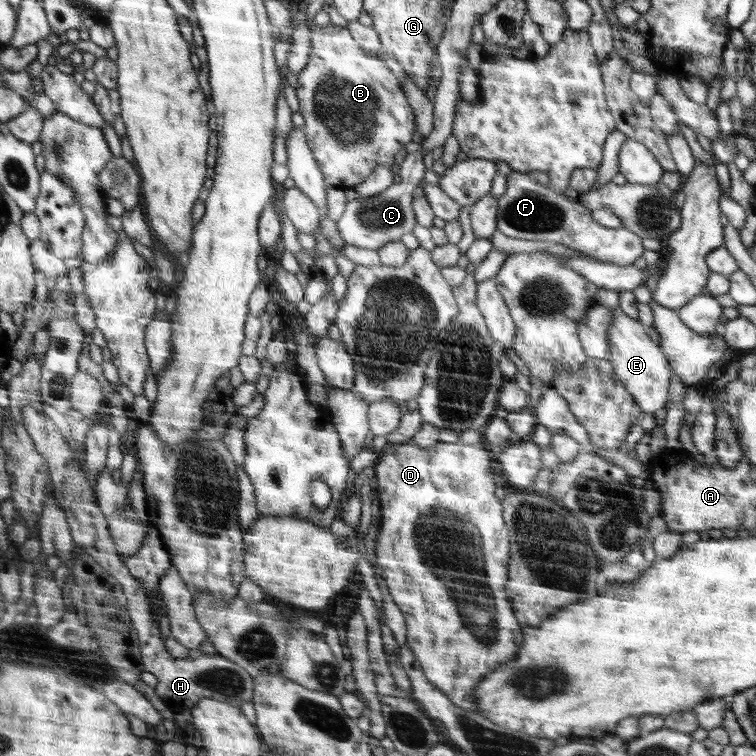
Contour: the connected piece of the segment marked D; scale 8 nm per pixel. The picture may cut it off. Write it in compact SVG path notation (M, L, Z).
M412 440L407 443L387 443L383 448L382 455L378 456L375 469L377 487L374 491L380 503L378 547L376 547L377 566L382 570L382 577L386 581L388 591L394 600L394 604L402 611L407 626L407 646L414 654L418 664L423 668L423 673L432 684L448 696L456 705L470 712L477 712L477 704L473 692L475 686L494 668L504 664L506 660L514 660L518 646L522 644L522 630L518 620L514 618L510 604L506 600L506 590L504 584L508 579L507 564L509 563L509 531L502 520L502 507L500 500L496 498L494 490L494 478L492 478L492 468L490 468L490 458L488 452L484 452L486 446L484 442L478 444L464 444L457 441L448 443L438 441L428 448L420 448Z

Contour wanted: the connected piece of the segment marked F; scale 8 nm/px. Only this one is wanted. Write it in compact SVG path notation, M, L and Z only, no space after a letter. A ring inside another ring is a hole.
M512 172L507 178L508 186L502 198L497 199L497 229L520 240L540 240L558 243L594 260L620 266L634 265L634 260L642 256L642 237L629 228L608 228L592 216L592 210L577 198L566 198L556 194L554 189L546 188L529 178L528 173Z

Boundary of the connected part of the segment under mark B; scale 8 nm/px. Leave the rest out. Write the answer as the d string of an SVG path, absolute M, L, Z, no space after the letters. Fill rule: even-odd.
M329 24L324 28L314 26L311 28L310 42L311 50L309 62L304 66L302 72L298 74L297 80L299 87L295 90L299 101L299 112L302 114L302 118L306 123L304 132L308 141L308 146L311 148L311 153L319 164L326 186L335 186L342 188L343 190L355 188L358 184L363 183L379 165L386 165L389 167L394 166L393 168L396 168L396 163L394 161L396 154L398 154L408 142L413 142L412 132L414 132L414 112L412 112L412 108L408 106L404 92L398 90L398 80L396 80L394 74L388 70L388 66L384 64L384 60L378 58L378 55L364 52L356 41L353 40L348 27L340 27L333 24Z

